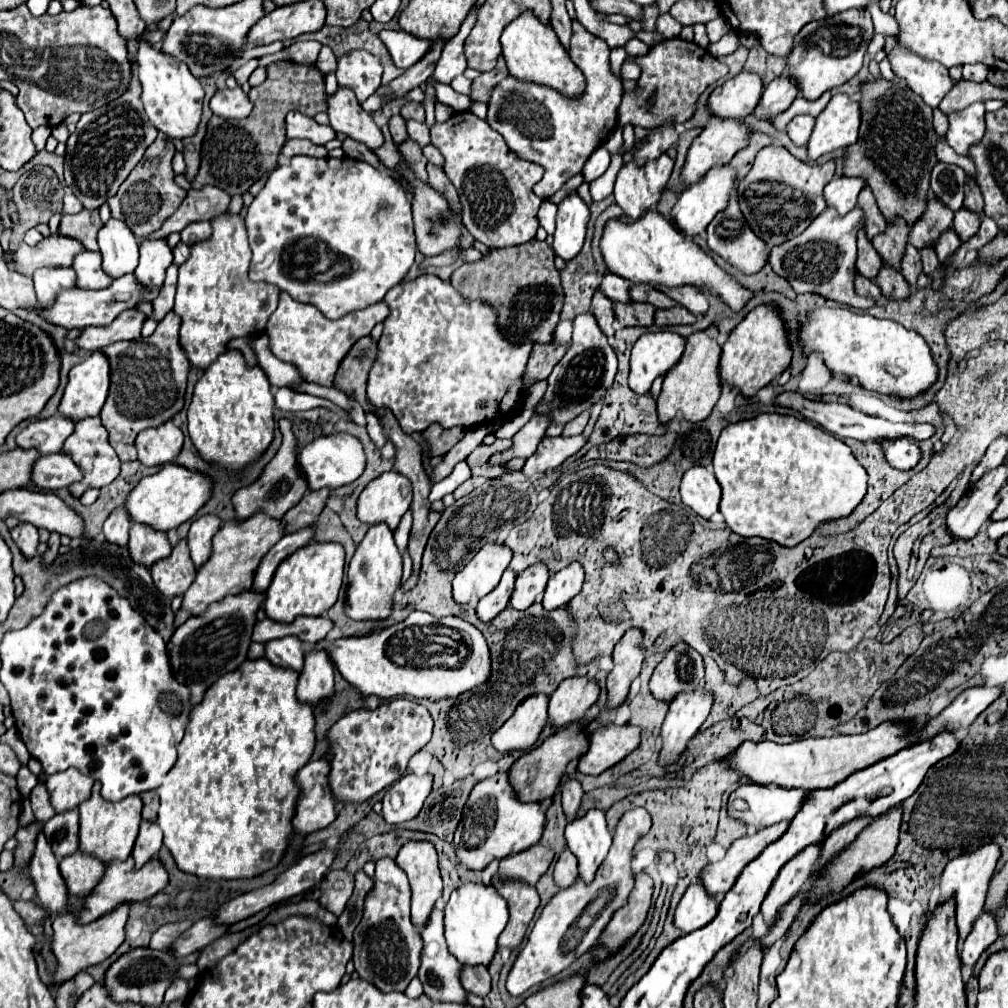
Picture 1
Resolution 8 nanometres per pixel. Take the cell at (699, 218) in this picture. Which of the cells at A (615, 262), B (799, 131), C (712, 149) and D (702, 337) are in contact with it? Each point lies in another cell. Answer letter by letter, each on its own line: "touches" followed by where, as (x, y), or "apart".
A: touches (679, 230)
B: apart
C: touches (708, 171)
D: apart

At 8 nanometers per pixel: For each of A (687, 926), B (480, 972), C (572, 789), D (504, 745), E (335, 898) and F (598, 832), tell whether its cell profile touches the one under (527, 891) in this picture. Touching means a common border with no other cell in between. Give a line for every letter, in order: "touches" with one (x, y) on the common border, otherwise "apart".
A: apart
B: apart
C: apart
D: apart
E: apart
F: apart

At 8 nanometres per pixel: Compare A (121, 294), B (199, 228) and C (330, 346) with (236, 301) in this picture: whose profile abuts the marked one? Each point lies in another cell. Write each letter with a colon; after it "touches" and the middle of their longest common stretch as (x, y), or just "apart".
A: apart
B: touches (204, 239)
C: touches (273, 311)

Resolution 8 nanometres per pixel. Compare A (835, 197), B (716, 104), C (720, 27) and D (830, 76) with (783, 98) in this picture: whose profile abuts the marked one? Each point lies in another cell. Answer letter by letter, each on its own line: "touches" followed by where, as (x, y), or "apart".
A: apart
B: touches (759, 100)
C: apart
D: touches (793, 82)

